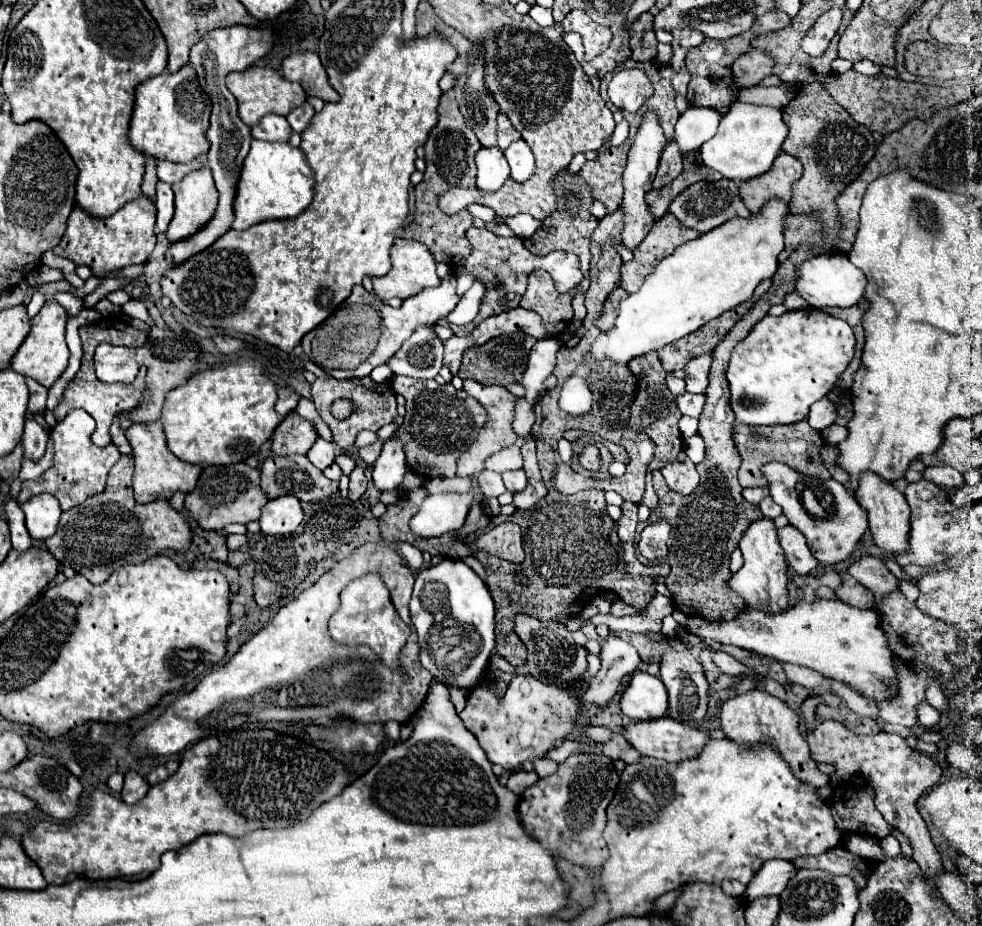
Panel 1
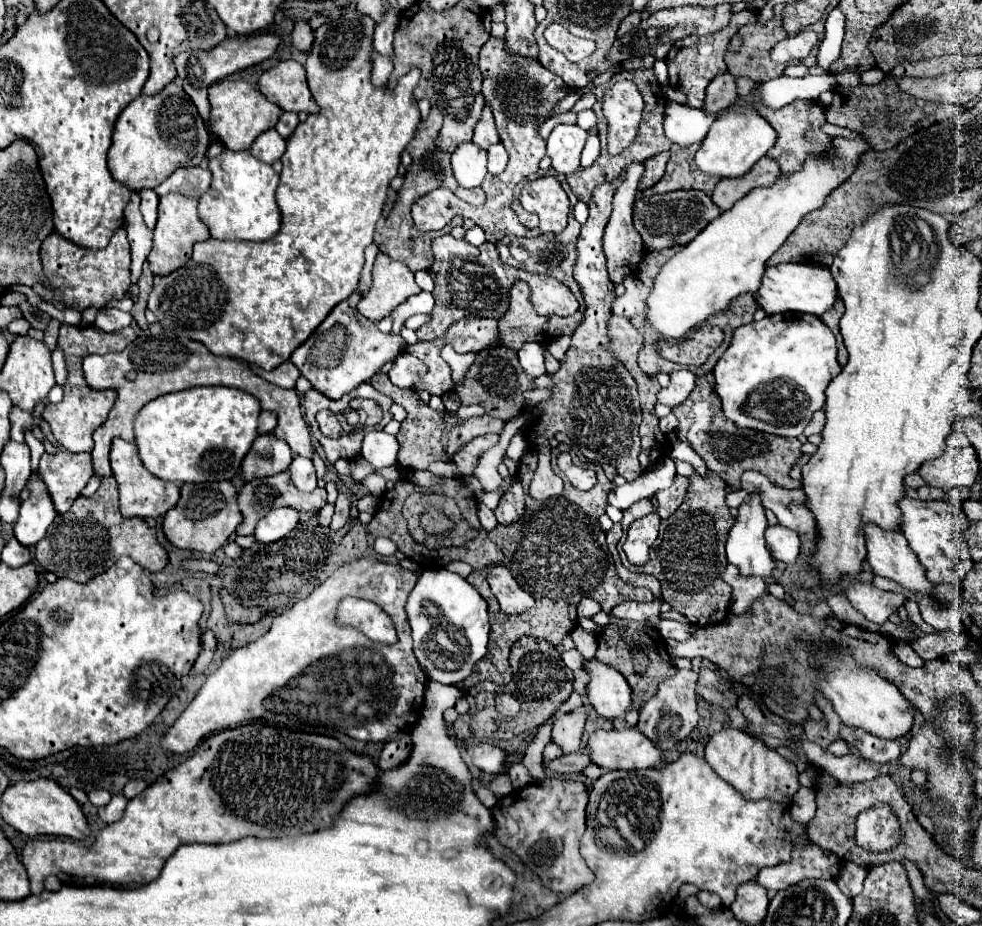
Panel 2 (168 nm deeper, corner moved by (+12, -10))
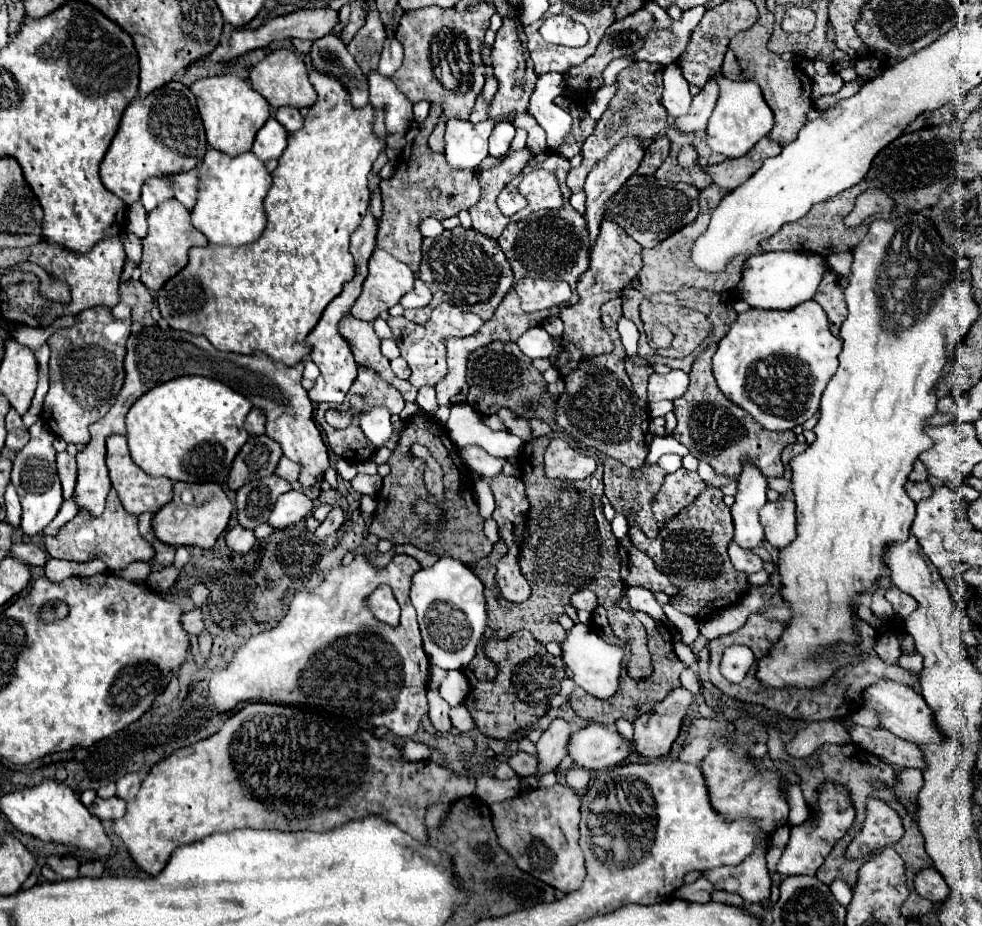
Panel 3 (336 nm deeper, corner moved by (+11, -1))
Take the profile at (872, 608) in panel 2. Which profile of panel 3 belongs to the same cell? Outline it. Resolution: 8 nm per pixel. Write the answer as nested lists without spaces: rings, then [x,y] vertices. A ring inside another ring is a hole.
[[[890,588],[890,590],[886,590],[886,600],[894,606],[894,612],[896,612],[898,616],[902,616],[902,618],[910,616],[910,614],[918,608],[916,600],[914,600],[912,596],[900,592],[898,588]]]

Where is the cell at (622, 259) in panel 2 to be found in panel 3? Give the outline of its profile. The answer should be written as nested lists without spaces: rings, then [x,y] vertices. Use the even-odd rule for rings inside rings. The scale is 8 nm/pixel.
[[[604,220],[600,226],[596,244],[592,246],[590,268],[584,272],[584,276],[580,276],[580,280],[576,284],[576,292],[578,292],[580,300],[574,306],[560,308],[560,314],[558,314],[558,318],[564,322],[562,338],[572,348],[572,350],[568,350],[568,364],[564,368],[560,368],[560,376],[568,376],[570,372],[574,372],[578,368],[580,362],[584,362],[592,356],[612,352],[614,344],[602,326],[600,306],[604,302],[620,296],[622,288],[636,278],[640,268],[642,268],[640,244],[636,244],[632,238],[628,238],[628,234],[622,228],[618,228],[616,224]]]

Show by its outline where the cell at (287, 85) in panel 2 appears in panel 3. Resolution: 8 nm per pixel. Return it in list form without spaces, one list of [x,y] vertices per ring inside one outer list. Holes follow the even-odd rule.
[[[274,50],[270,54],[264,56],[264,60],[260,60],[252,70],[250,70],[250,84],[252,88],[262,94],[268,104],[272,106],[272,110],[278,110],[282,106],[292,106],[292,108],[308,108],[316,102],[316,90],[312,88],[310,80],[308,80],[308,70],[306,64],[302,60],[302,56],[298,56],[294,50]]]

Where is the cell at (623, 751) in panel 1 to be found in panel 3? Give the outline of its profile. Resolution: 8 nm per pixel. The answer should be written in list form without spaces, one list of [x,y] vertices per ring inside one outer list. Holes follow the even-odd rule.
[[[516,752],[514,756],[508,758],[508,764],[512,766],[512,770],[524,778],[524,776],[532,776],[536,774],[536,768],[538,768],[538,758],[536,756],[530,756],[526,752]]]

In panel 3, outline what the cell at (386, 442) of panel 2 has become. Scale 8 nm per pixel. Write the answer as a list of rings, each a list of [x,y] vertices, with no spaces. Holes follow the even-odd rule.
[[[370,406],[360,418],[360,430],[376,446],[382,448],[384,442],[392,436],[390,412],[384,406]]]

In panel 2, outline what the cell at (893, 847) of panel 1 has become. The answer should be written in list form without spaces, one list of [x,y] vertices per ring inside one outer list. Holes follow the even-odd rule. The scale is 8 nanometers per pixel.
[[[845,863],[837,875],[837,885],[847,897],[855,897],[857,893],[861,893],[867,873],[869,873],[869,869],[863,869],[861,865]]]

